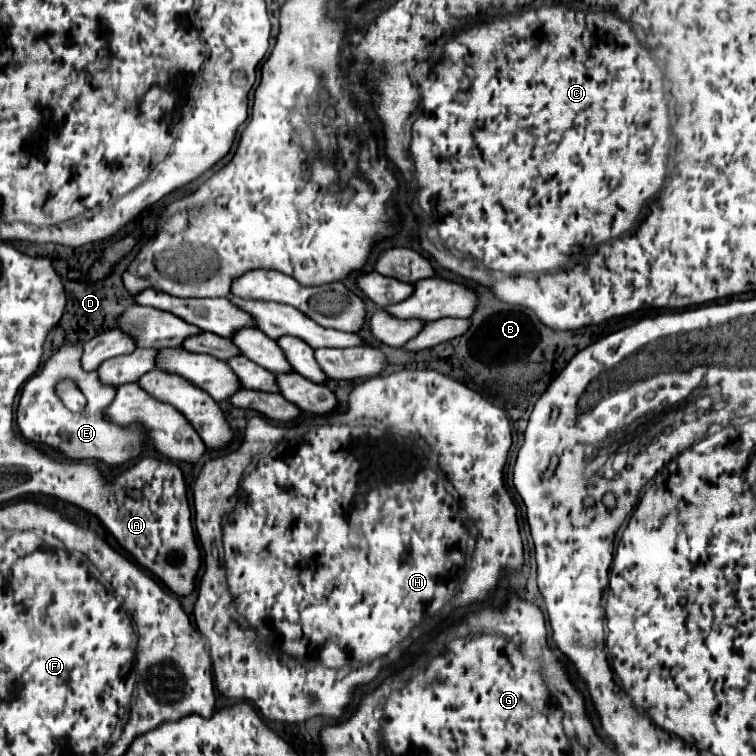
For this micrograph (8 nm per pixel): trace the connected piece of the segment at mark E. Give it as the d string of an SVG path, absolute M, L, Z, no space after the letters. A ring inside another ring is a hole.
M64 343L38 371L38 375L30 377L22 389L22 397L16 409L16 425L26 441L44 445L48 449L58 451L66 461L102 461L108 467L122 467L124 463L138 459L148 443L144 429L138 423L120 427L106 419L106 409L116 397L114 385L100 383L98 371L84 371L82 369L82 343ZM64 377L70 377L78 383L80 391L86 395L88 405L80 413L68 411L60 399L56 397L56 383Z

